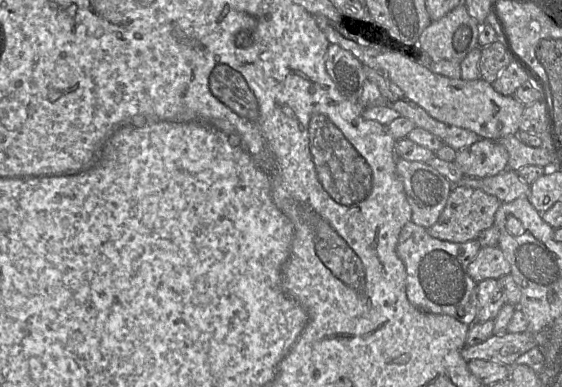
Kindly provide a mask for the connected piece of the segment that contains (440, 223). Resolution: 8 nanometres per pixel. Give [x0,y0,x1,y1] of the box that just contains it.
[426,184,501,243]

